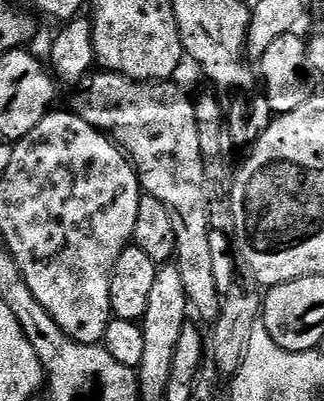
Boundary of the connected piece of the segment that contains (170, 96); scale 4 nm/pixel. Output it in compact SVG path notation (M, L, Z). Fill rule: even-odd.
M96 71L84 78L79 85L71 90L72 105L71 112L78 114L82 119L86 119L86 123L90 123L90 127L100 129L102 132L109 134L113 141L124 151L124 156L131 161L136 174L140 180L141 190L147 196L158 199L158 203L162 203L162 207L166 207L166 211L170 211L170 223L174 223L174 239L176 240L176 255L174 263L178 267L178 271L182 275L182 287L186 287L186 295L188 296L189 306L207 323L215 322L216 316L220 314L220 302L222 300L221 290L216 290L216 269L212 266L212 236L213 230L208 224L208 197L204 193L204 164L202 163L202 147L198 147L198 119L196 118L196 107L193 98L187 97L182 90L176 86L175 80L170 81L135 81L126 75L118 75L117 73L109 73L107 71Z

